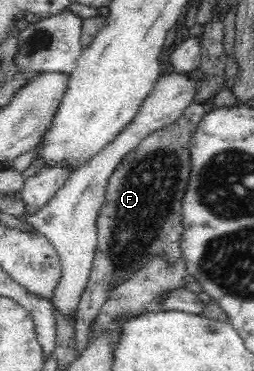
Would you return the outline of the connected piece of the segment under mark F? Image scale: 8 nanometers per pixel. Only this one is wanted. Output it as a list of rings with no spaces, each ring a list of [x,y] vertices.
[[[190,104],[177,120],[153,131],[144,137],[138,146],[126,155],[110,177],[105,193],[105,203],[99,212],[97,220],[97,246],[93,257],[92,272],[86,291],[82,293],[75,326],[75,354],[80,352],[90,343],[91,332],[94,331],[94,319],[109,299],[112,289],[119,287],[124,280],[140,272],[150,259],[156,255],[164,255],[167,263],[178,263],[183,259],[179,246],[179,239],[183,232],[182,197],[190,175],[189,143],[198,128],[200,121],[207,115],[202,104]]]

